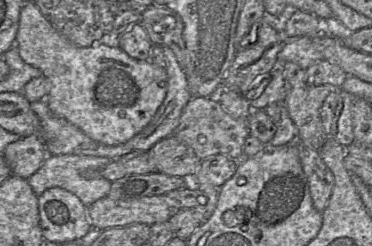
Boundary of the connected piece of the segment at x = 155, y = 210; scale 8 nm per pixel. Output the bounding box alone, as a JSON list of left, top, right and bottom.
[87,196,177,230]

